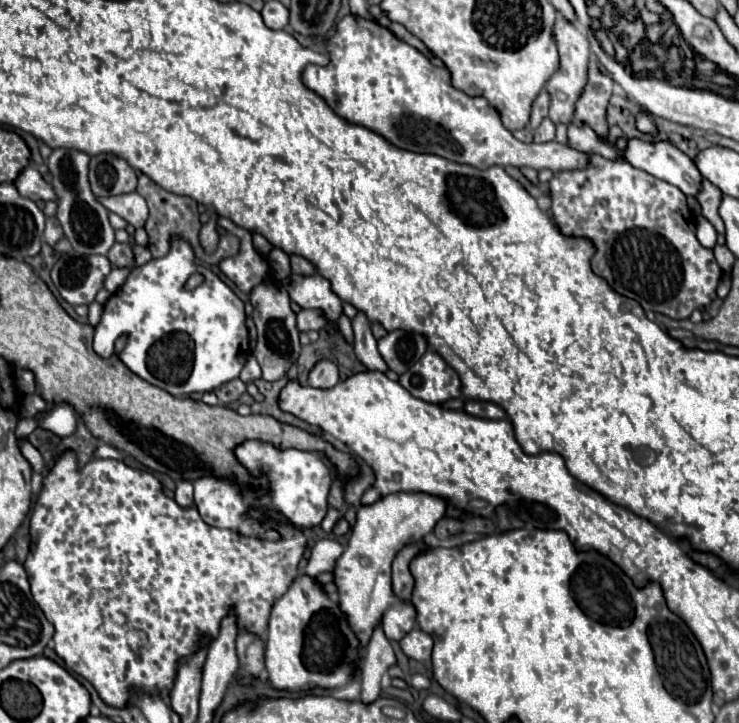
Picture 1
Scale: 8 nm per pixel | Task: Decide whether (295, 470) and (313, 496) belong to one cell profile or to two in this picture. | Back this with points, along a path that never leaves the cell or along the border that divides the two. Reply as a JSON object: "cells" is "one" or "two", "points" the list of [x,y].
{"cells":"one","points":[[300,487],[312,485]]}

